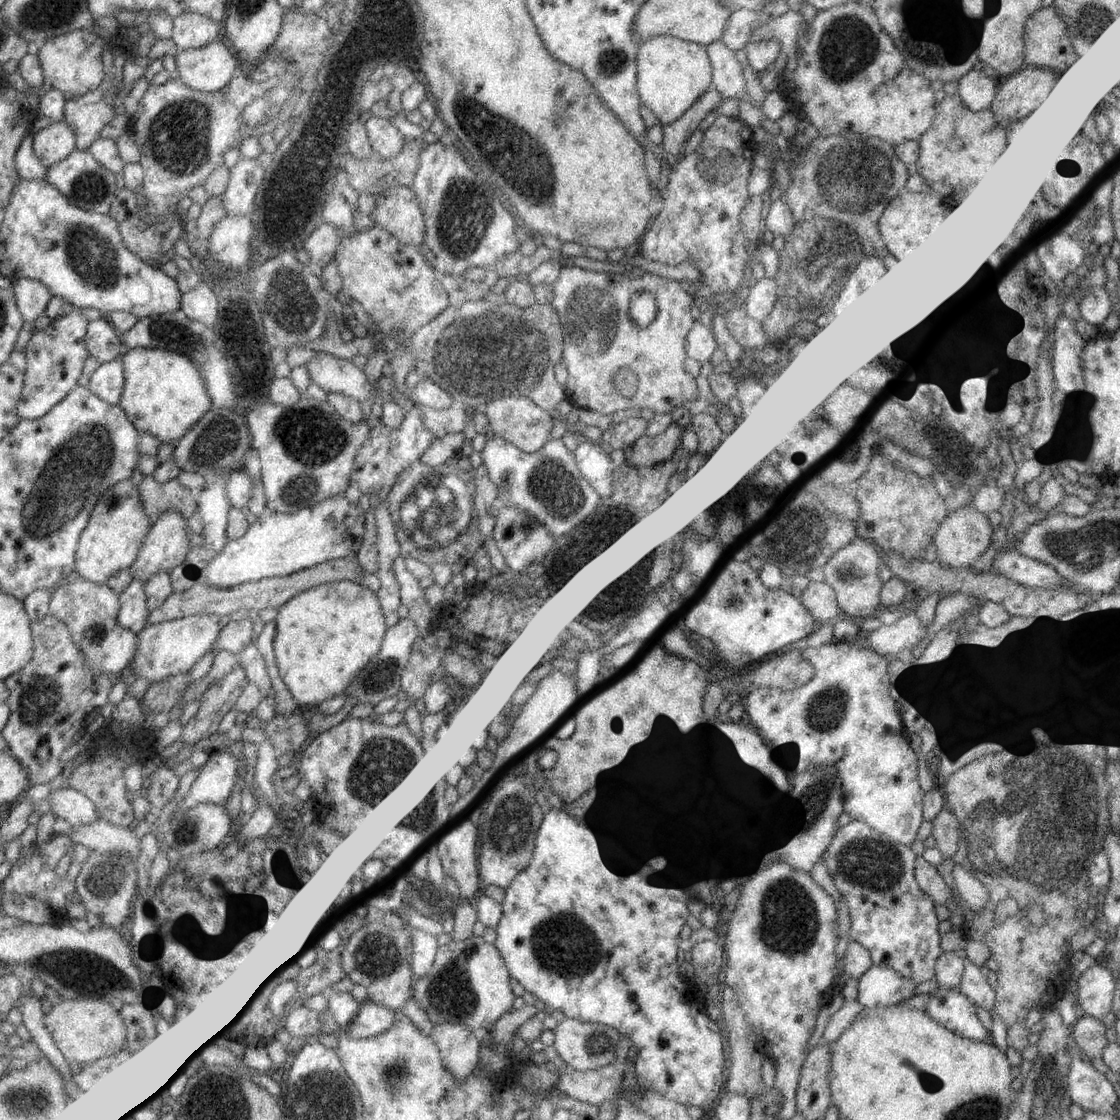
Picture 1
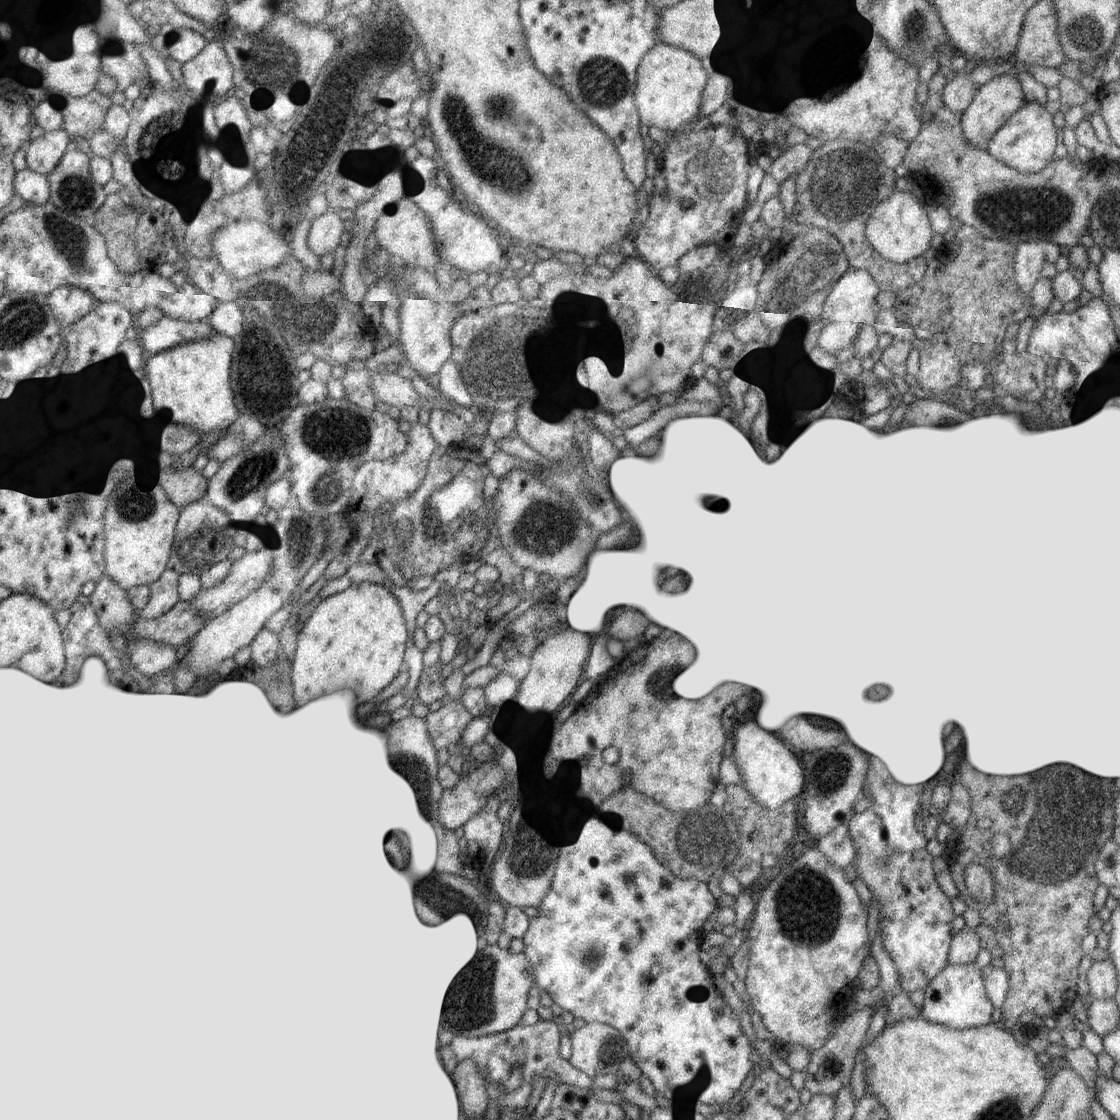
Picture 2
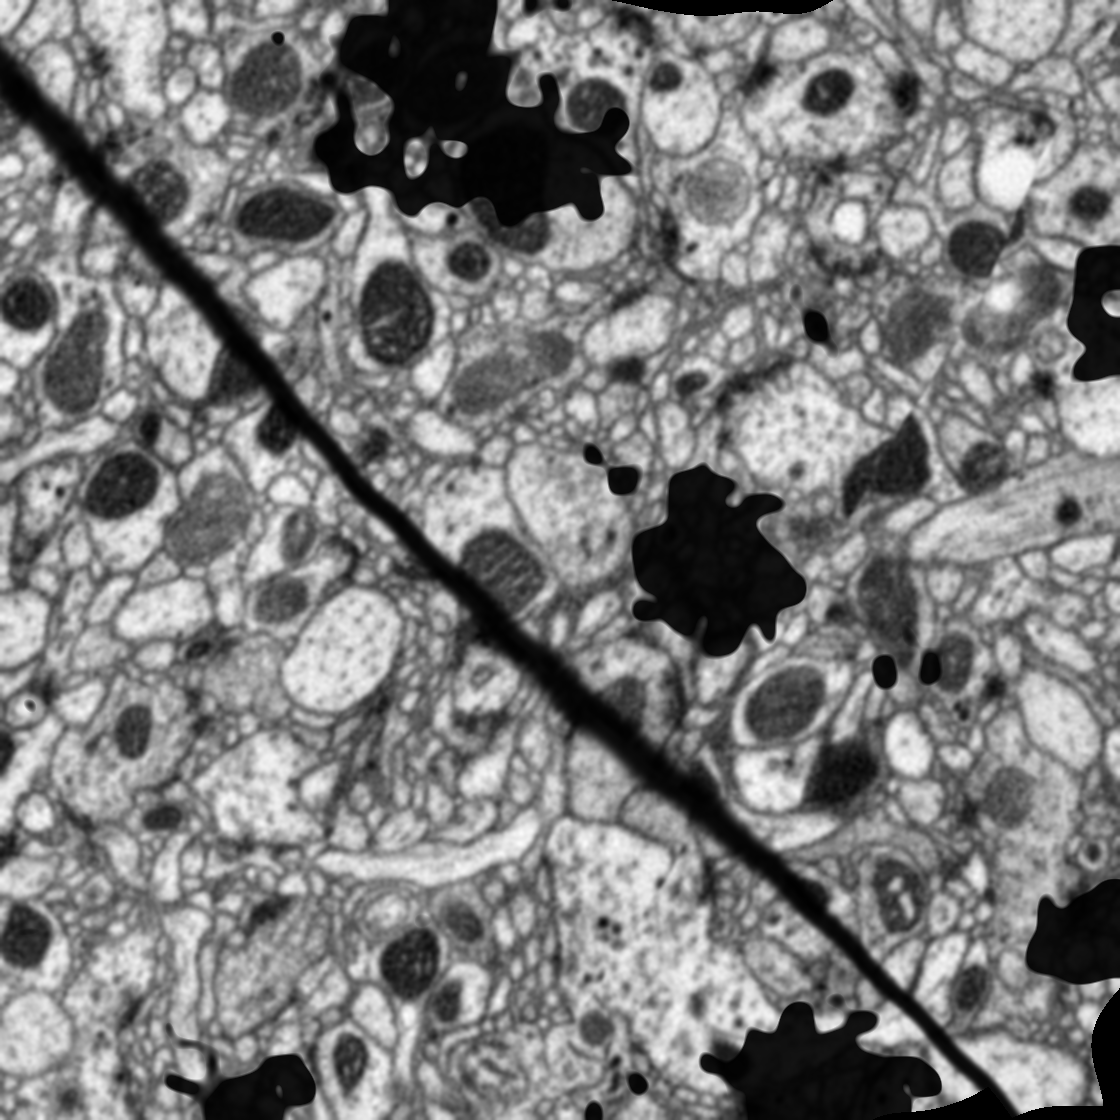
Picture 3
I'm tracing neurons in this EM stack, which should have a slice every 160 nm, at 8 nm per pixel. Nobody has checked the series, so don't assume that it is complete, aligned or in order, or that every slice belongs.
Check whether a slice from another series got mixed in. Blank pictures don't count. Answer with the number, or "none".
none

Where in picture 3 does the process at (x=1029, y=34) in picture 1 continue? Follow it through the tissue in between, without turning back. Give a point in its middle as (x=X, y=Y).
(x=1083, y=16)

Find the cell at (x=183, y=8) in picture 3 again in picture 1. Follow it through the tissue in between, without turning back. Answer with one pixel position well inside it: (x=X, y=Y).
(x=212, y=0)

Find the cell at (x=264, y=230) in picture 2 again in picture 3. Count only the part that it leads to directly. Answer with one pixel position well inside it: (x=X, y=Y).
(x=285, y=290)

